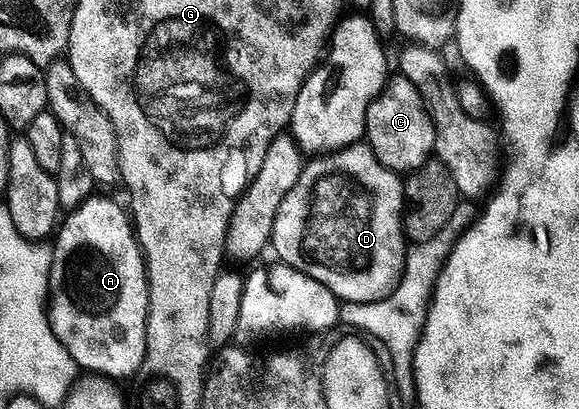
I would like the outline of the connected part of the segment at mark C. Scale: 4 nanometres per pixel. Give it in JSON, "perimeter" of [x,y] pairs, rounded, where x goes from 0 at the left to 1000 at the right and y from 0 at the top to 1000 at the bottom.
{"perimeter":[[[693,181],[675,183],[668,193],[667,208],[660,213],[656,232],[636,259],[629,342],[630,350],[639,355],[642,377],[649,377],[649,386],[665,411],[675,411],[689,425],[717,421],[750,381],[750,301],[743,286],[743,274],[718,220],[718,210],[701,186]]]}

